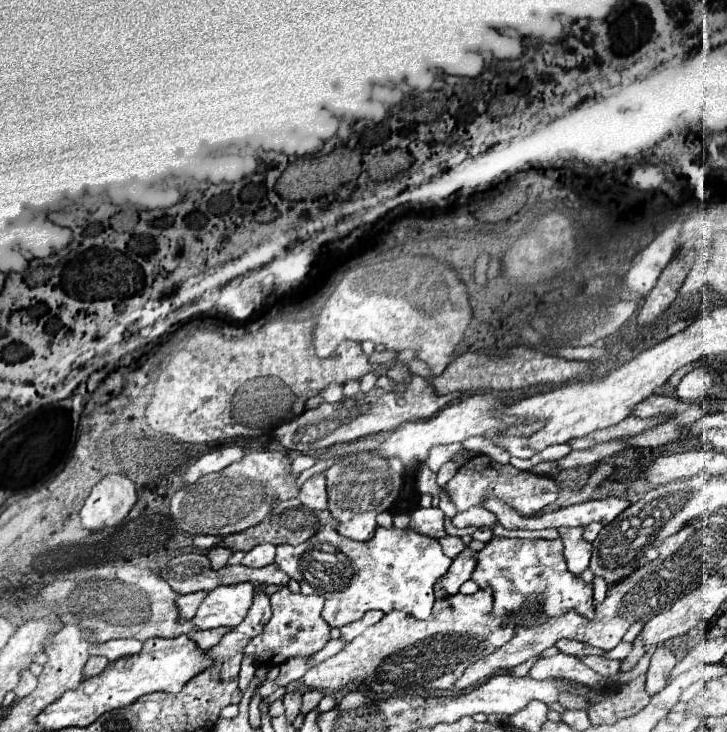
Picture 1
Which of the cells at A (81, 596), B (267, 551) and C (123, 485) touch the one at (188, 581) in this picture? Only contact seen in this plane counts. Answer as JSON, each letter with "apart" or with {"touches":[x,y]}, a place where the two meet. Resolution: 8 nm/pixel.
{"A":{"touches":[166,582]},"B":{"touches":[256,568]},"C":"apart"}

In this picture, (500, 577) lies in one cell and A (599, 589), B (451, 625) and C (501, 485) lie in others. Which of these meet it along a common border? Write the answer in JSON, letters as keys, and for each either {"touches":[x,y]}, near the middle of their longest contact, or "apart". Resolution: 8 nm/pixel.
{"A":{"touches":[592,596]},"B":{"touches":[492,606]},"C":"apart"}

